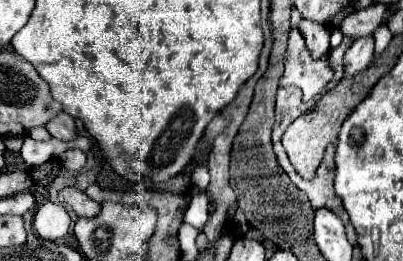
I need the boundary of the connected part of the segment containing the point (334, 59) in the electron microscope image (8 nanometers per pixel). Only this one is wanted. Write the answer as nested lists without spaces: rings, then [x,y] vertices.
[[[343,38],[343,42],[335,48],[335,50],[331,50],[329,52],[329,66],[333,68],[333,78],[330,83],[326,87],[326,91],[333,88],[337,83],[341,80],[341,68],[343,68],[343,54],[345,54],[345,48],[349,48],[349,44],[351,44],[351,40],[349,38]]]

